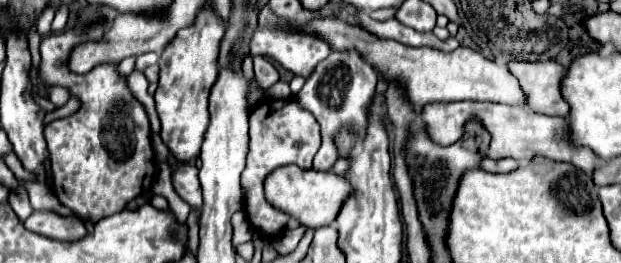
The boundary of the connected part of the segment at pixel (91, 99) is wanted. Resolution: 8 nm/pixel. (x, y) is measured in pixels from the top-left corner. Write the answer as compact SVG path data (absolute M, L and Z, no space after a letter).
M96 25L96 29L90 31L74 27L70 31L56 33L56 37L50 35L40 43L40 75L44 81L68 87L70 93L82 101L82 107L74 115L46 125L44 135L52 163L50 189L64 207L90 223L98 223L104 217L124 211L128 201L138 197L150 185L156 171L150 147L148 115L126 89L126 79L118 75L116 65L100 65L86 75L68 73L66 59L72 45L86 37L100 39L104 31L106 25Z

